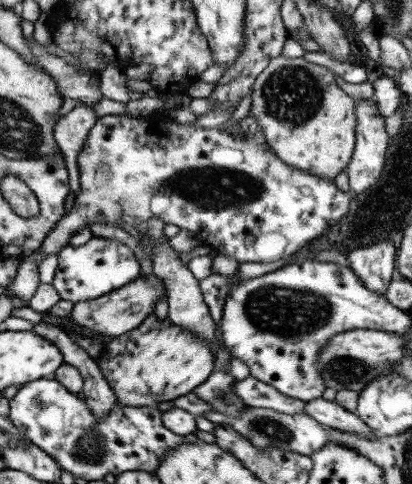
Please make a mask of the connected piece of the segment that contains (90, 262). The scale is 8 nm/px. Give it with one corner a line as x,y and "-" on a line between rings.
93,236
85,245
63,247
57,255
58,267
50,285
61,299
73,303
102,298
111,291
119,290
131,281
135,282
142,270
133,251
117,239

